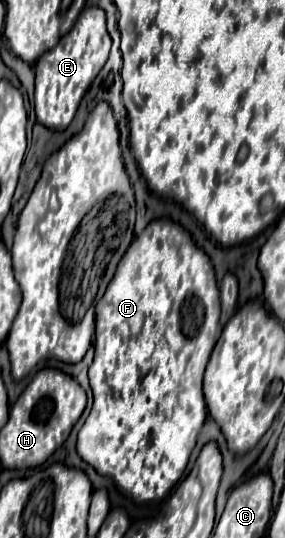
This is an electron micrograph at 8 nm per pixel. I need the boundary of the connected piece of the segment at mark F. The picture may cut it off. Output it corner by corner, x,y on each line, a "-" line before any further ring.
163,217
163,219
153,219
135,239
133,245
129,245
125,257
121,259
121,265
117,265
115,275
111,279
111,283
107,285
105,295
101,297
101,301
95,305
95,321
99,319
99,335
95,331
95,359
89,367
89,383
93,389
93,407
91,413
87,417
87,421
83,423
79,437
77,437
77,453
97,469
99,475
107,475
111,479
115,479
115,483
119,483
119,487
123,491
127,491
131,497
135,497
137,501
153,501
153,499
163,499
171,487
181,479
189,455
195,447
197,435
201,431
201,425
207,417
207,407
205,407
205,399
201,393
201,381
203,381
203,371
205,365
209,361
211,349
219,337
219,289
217,289
217,281
215,281
215,273
211,267
209,257
205,255
205,251
201,247
197,247
191,239
191,235
175,221

